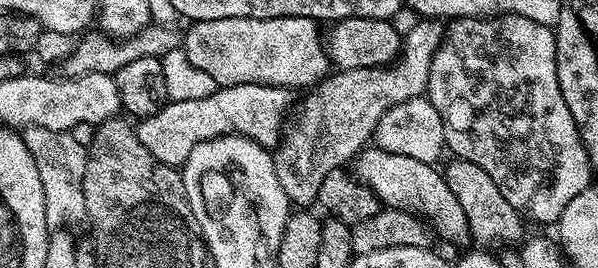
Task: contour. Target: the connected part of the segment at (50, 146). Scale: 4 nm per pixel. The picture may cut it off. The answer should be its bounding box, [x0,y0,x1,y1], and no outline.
[24,126,87,232]

